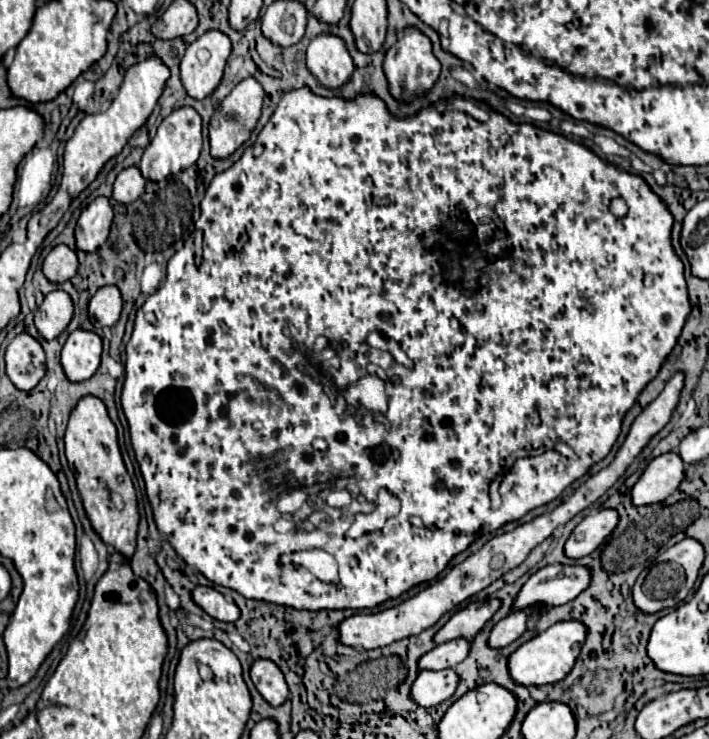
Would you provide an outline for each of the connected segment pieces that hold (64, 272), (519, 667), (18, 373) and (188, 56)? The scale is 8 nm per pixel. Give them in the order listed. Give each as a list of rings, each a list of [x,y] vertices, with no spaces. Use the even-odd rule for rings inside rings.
[[[55,246],[43,262],[43,274],[49,282],[61,284],[75,276],[77,256],[69,246]]]
[[[569,620],[569,622],[557,622],[551,628],[547,628],[545,632],[533,636],[531,640],[527,640],[525,644],[521,644],[509,658],[507,658],[507,670],[509,676],[515,684],[521,684],[525,688],[531,686],[543,686],[543,684],[551,684],[551,682],[559,682],[563,680],[581,650],[581,644],[585,640],[585,626],[579,624],[577,620]]]
[[[17,334],[5,352],[5,372],[19,390],[33,390],[45,376],[45,352],[29,334]]]
[[[219,30],[205,32],[187,48],[181,60],[181,82],[191,98],[203,100],[217,90],[229,54],[231,40]]]

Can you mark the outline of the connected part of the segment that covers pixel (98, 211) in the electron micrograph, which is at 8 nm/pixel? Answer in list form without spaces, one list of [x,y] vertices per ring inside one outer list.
[[[95,198],[83,210],[77,222],[77,228],[75,228],[77,250],[95,252],[97,248],[101,248],[109,238],[111,220],[113,220],[113,210],[109,204],[109,198]]]

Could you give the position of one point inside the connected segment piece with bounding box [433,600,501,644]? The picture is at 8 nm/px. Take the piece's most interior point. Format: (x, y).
(466, 622)

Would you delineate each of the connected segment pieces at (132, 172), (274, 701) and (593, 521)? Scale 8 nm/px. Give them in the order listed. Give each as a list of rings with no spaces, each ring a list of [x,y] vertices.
[[[127,168],[123,170],[113,186],[113,200],[117,204],[131,204],[135,202],[145,190],[145,180],[139,172],[139,168]]]
[[[255,660],[251,666],[251,680],[271,706],[281,706],[289,696],[285,678],[271,660]]]
[[[599,508],[591,514],[587,514],[581,524],[575,526],[571,536],[565,542],[565,556],[579,560],[587,554],[591,554],[615,528],[617,516],[611,510]]]

